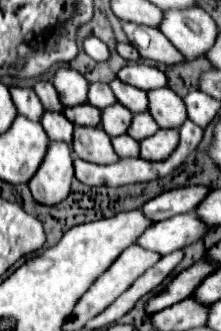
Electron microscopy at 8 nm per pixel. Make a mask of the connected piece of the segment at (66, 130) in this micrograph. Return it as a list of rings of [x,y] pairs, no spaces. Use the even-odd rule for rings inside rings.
[[[44,112],[40,124],[44,126],[50,140],[64,140],[66,144],[72,142],[74,124],[62,112]]]

